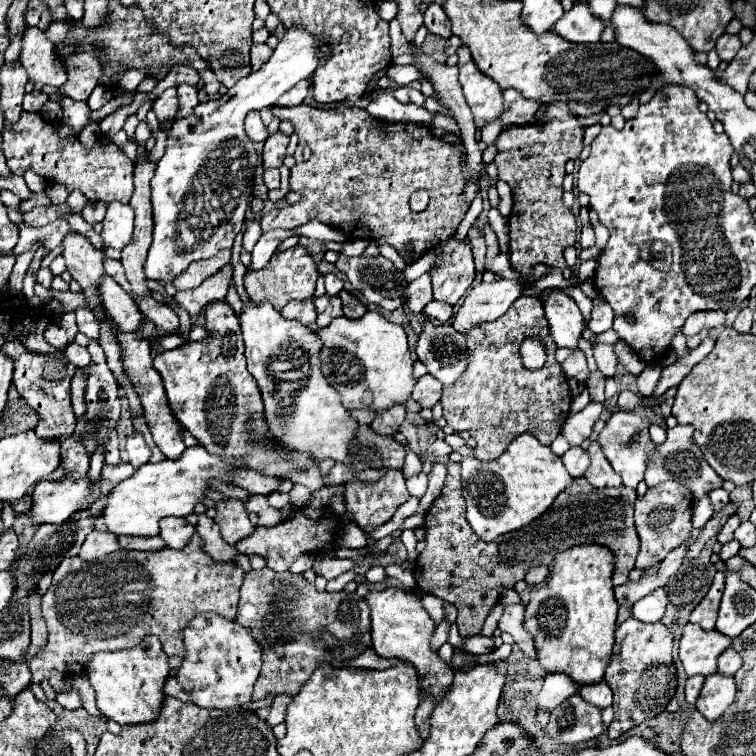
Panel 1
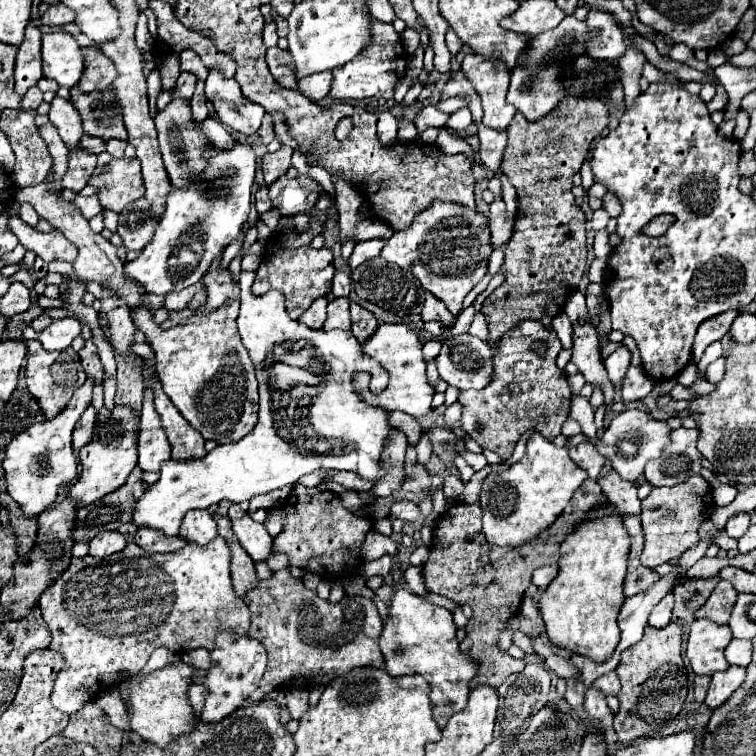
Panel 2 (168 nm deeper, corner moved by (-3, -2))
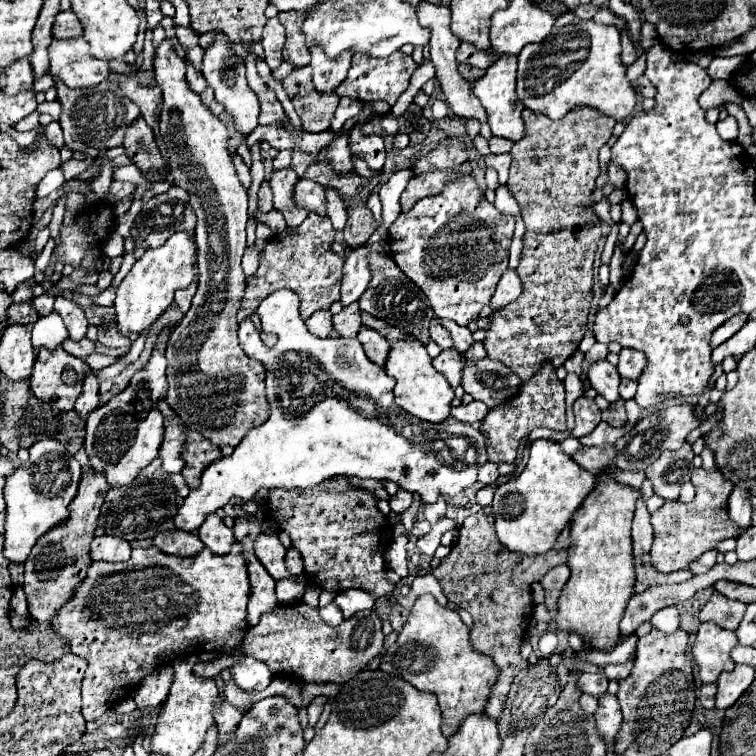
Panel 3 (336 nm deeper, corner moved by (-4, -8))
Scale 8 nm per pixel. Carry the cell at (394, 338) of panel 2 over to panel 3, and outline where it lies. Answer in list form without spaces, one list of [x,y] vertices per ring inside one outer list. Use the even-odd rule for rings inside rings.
[[[399,340],[393,344],[385,372],[395,378],[395,404],[399,408],[405,408],[409,414],[439,424],[451,416],[451,402],[455,398],[451,384],[447,378],[443,378],[433,366],[431,366],[431,356],[425,350],[425,344],[421,340]]]

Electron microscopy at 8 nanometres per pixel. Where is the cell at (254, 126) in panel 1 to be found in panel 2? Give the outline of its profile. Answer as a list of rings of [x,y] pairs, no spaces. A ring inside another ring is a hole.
[[[212,70],[206,78],[204,92],[206,92],[206,98],[214,104],[218,118],[230,130],[242,132],[246,136],[258,132],[264,118],[264,110],[262,106],[248,102],[242,96],[240,86],[234,78],[226,80],[218,70]]]

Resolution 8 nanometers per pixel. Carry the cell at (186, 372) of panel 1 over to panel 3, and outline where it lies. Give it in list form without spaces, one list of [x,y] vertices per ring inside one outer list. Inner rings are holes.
[[[165,38],[155,50],[155,80],[163,90],[163,114],[159,132],[169,146],[169,164],[171,164],[171,182],[181,186],[191,196],[191,206],[197,214],[195,242],[199,246],[197,266],[199,266],[199,288],[193,298],[189,312],[183,316],[181,324],[175,326],[167,344],[167,402],[179,412],[179,418],[187,424],[189,430],[201,432],[217,446],[235,446],[243,440],[251,428],[261,426],[269,416],[269,402],[265,396],[265,366],[259,360],[249,358],[239,346],[237,338],[237,310],[245,292],[245,274],[241,268],[241,258],[245,250],[245,224],[247,224],[247,192],[239,182],[233,160],[227,150],[227,128],[225,124],[209,112],[201,102],[201,96],[195,94],[185,80],[185,62],[179,58],[171,46],[171,40]]]

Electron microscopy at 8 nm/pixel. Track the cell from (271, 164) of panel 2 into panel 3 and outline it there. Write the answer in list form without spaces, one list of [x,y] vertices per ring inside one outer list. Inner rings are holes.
[[[291,168],[285,170],[275,170],[271,176],[271,190],[273,190],[273,206],[275,210],[279,210],[285,216],[287,226],[299,226],[309,210],[301,210],[295,206],[293,202],[293,188],[299,182],[299,178],[295,176],[295,172]]]

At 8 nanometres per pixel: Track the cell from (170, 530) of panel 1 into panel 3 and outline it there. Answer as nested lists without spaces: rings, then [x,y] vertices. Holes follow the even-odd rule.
[[[217,514],[207,516],[207,520],[203,522],[203,526],[197,530],[197,536],[201,538],[201,542],[211,552],[215,552],[219,556],[225,556],[231,550],[231,544],[235,542],[233,530],[227,528]]]

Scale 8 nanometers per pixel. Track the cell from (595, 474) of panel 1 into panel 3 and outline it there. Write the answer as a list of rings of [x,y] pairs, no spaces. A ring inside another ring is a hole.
[[[643,498],[637,500],[637,510],[635,510],[635,520],[633,520],[633,552],[635,558],[647,554],[651,550],[653,542],[653,528],[649,524],[649,512],[645,508]]]

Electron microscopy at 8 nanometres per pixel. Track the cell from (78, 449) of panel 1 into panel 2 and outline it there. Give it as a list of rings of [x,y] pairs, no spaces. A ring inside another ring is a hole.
[[[92,406],[86,408],[86,412],[82,414],[82,418],[76,422],[74,434],[72,434],[72,446],[74,450],[80,450],[82,446],[90,444],[92,432],[94,432],[94,420],[96,420],[96,410]]]

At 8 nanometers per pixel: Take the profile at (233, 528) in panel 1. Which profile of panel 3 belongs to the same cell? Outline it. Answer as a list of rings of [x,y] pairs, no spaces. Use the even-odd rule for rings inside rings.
[[[261,534],[255,540],[255,554],[257,554],[259,562],[267,568],[267,572],[273,576],[275,582],[291,576],[285,568],[287,548],[281,544],[277,534]]]

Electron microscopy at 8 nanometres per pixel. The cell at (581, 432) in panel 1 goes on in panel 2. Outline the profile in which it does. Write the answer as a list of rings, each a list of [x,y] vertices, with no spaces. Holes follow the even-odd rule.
[[[576,322],[572,326],[572,362],[584,374],[588,384],[602,388],[604,404],[610,406],[614,398],[614,384],[608,380],[604,364],[600,360],[598,332],[588,322]]]

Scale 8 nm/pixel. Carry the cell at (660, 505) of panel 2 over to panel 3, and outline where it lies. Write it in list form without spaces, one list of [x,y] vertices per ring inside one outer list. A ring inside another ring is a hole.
[[[697,468],[693,470],[691,482],[697,490],[697,496],[691,504],[665,502],[655,514],[651,514],[651,524],[655,530],[651,560],[659,572],[687,570],[691,562],[695,562],[703,552],[715,548],[717,542],[741,536],[739,528],[735,528],[735,524],[731,524],[731,518],[727,516],[727,500],[731,490],[735,488],[731,480],[727,480],[723,472],[719,472],[717,468],[715,470]]]

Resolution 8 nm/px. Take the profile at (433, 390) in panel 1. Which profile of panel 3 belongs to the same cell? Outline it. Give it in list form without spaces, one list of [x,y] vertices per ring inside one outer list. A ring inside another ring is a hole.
[[[457,348],[443,350],[437,358],[433,358],[433,366],[437,372],[441,372],[453,388],[461,384],[461,372],[463,372],[463,354],[457,352]]]

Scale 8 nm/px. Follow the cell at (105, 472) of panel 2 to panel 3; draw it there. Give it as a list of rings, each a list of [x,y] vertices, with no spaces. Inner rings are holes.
[[[175,322],[167,324],[165,330],[159,334],[153,354],[147,366],[133,374],[129,386],[113,396],[107,404],[99,406],[87,418],[87,436],[85,436],[85,450],[89,454],[91,468],[97,472],[105,472],[109,486],[125,486],[135,480],[139,470],[143,470],[157,454],[159,444],[163,442],[163,414],[155,404],[167,396],[167,380],[165,380],[165,348]]]

